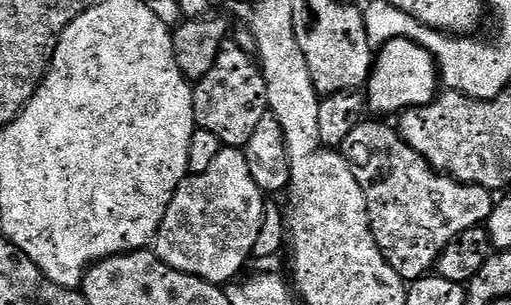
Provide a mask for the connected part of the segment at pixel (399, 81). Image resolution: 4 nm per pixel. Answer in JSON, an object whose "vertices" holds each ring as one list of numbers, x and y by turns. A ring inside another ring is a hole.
{"vertices":[[392,39,377,48,374,69,370,72,370,82,364,88,368,107,379,111,379,116,397,116,409,107,419,107,430,103,439,94,440,76,438,65,428,54,421,42,413,39],[370,98,370,99,369,99]]}

